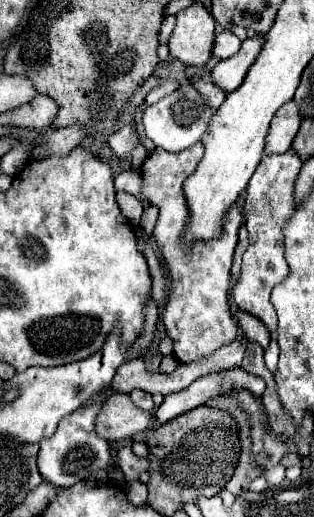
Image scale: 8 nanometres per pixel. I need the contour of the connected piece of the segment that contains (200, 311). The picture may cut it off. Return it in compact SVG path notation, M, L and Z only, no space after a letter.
M200 143L180 151L168 153L156 147L142 165L142 199L160 209L154 241L168 265L170 271L170 295L162 313L162 321L166 327L166 335L174 341L174 357L180 363L192 363L204 357L210 357L216 349L232 343L238 333L238 325L234 323L228 307L228 289L230 289L230 265L232 253L236 247L238 227L242 221L242 213L238 205L232 205L226 217L224 235L216 241L198 243L192 249L186 249L180 239L184 233L184 225L188 221L188 209L182 193L184 179L196 169L204 155Z

